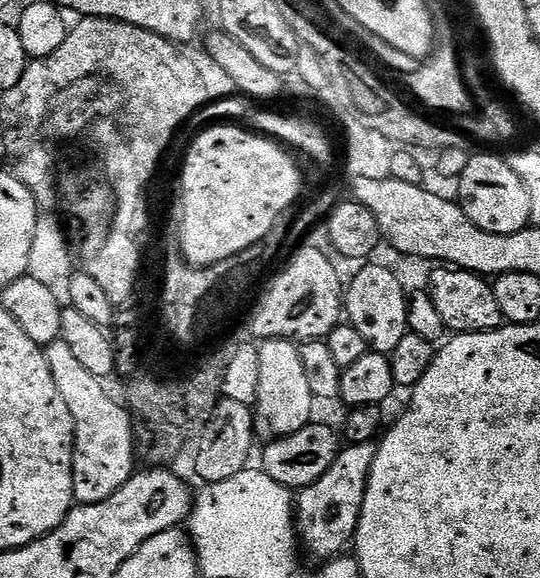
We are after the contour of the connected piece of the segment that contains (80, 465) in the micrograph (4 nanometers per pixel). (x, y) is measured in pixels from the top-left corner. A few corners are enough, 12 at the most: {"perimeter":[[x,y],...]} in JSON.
{"perimeter":[[65,342],[44,351],[75,424],[73,497],[135,473],[132,420]]}

